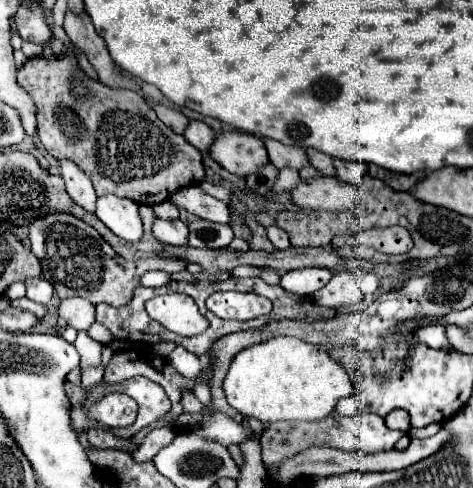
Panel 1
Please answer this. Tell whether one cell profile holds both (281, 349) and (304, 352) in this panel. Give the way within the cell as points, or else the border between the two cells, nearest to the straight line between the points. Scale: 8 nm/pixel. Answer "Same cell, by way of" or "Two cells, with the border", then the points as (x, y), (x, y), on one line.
Same cell, by way of (292, 355)

